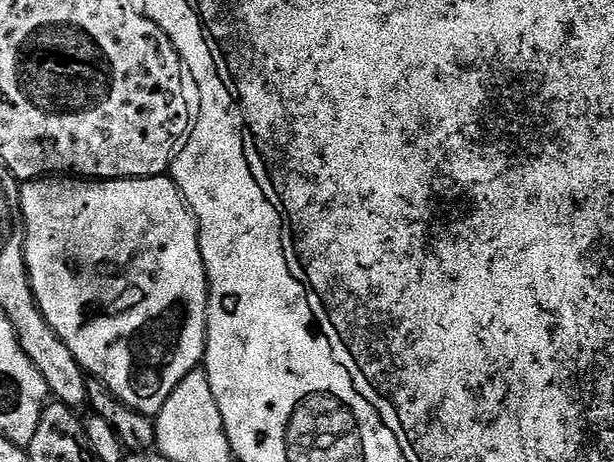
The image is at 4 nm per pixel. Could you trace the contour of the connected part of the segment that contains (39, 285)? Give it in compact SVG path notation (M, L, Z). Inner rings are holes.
M168 175L148 176L147 178L139 178L138 180L91 180L88 178L42 178L40 180L27 180L20 185L21 189L21 221L25 223L25 268L29 272L29 285L33 288L33 297L37 299L37 309L43 314L43 318L47 318L47 322L51 326L51 330L57 332L57 337L63 342L63 346L67 346L67 350L71 350L71 354L77 356L79 366L85 369L86 373L92 379L102 380L111 391L117 395L120 400L124 400L127 406L131 406L137 412L143 413L144 416L150 418L156 417L161 411L163 402L167 402L167 398L175 390L175 386L179 386L183 382L183 378L187 378L187 374L194 371L204 361L205 358L205 331L209 325L207 313L209 310L209 279L205 273L205 263L201 257L201 247L199 246L199 233L197 230L197 222L193 218L193 213L189 211L189 205L186 204L181 191L177 189L177 183Z

